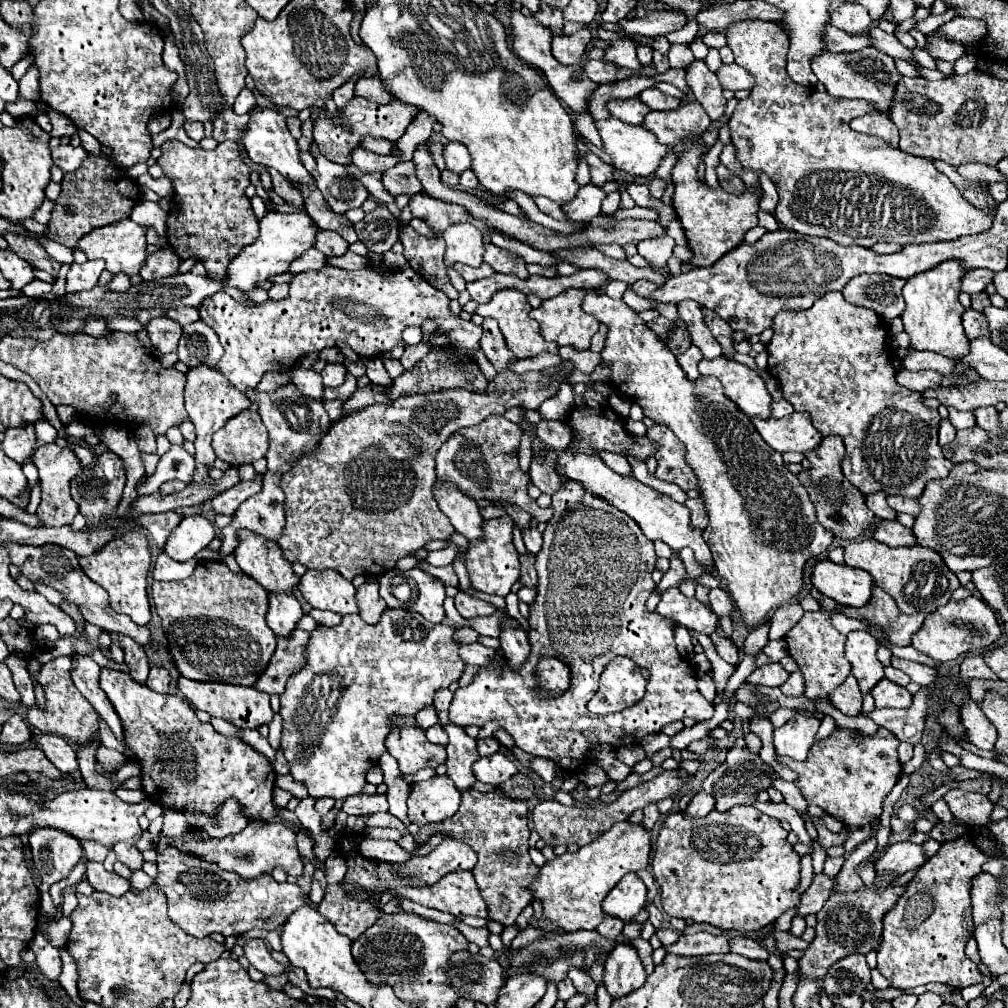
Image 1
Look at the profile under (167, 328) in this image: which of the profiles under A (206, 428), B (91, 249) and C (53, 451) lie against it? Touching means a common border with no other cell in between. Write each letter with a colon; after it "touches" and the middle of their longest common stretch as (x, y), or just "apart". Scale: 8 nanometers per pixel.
A: apart
B: apart
C: apart

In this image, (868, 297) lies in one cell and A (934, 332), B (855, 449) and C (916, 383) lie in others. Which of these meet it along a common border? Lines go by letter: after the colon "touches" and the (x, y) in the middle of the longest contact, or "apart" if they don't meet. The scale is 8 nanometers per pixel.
A: touches (903, 298)
B: touches (864, 306)
C: apart

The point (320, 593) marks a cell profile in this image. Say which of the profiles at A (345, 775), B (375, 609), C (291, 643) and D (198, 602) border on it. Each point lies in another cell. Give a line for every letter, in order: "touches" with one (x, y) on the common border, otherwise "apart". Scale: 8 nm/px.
A: touches (350, 613)
B: touches (356, 602)
C: apart
D: apart

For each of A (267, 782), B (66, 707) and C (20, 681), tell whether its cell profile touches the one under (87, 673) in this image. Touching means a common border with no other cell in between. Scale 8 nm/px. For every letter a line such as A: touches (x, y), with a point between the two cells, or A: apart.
A: touches (111, 704)
B: touches (83, 695)
C: apart

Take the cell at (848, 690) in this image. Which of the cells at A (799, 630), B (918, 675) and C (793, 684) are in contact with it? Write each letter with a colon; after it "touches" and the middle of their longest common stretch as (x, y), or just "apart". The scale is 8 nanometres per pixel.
A: touches (838, 684)
B: apart
C: apart

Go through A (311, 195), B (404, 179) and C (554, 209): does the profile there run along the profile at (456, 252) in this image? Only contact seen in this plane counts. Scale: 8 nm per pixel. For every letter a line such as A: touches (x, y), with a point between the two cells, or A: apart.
A: apart
B: apart
C: apart

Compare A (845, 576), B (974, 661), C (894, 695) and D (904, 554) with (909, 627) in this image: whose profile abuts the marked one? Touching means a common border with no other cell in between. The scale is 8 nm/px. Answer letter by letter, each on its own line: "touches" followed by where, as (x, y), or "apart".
A: touches (864, 604)
B: apart
C: apart
D: touches (896, 604)

